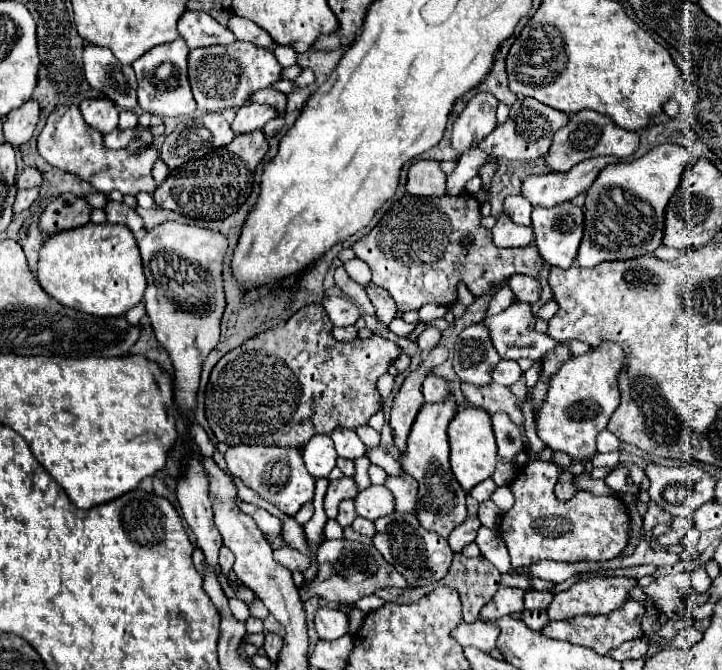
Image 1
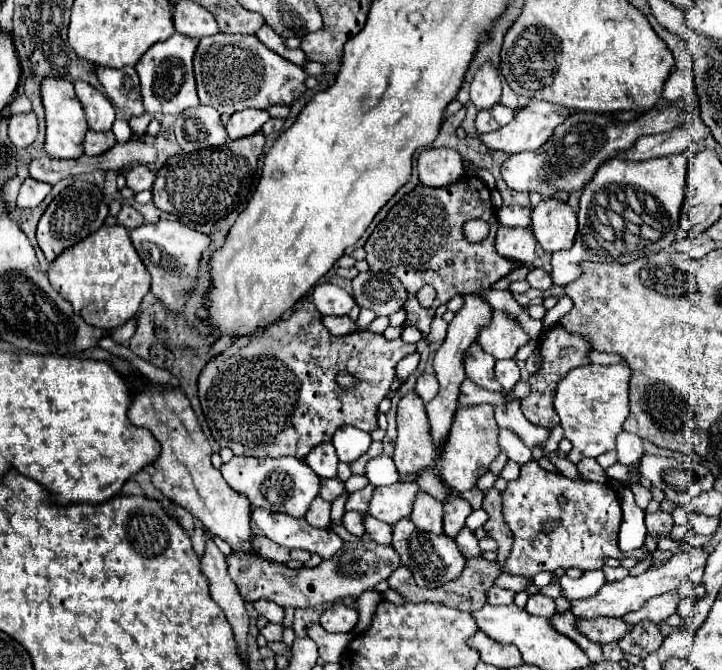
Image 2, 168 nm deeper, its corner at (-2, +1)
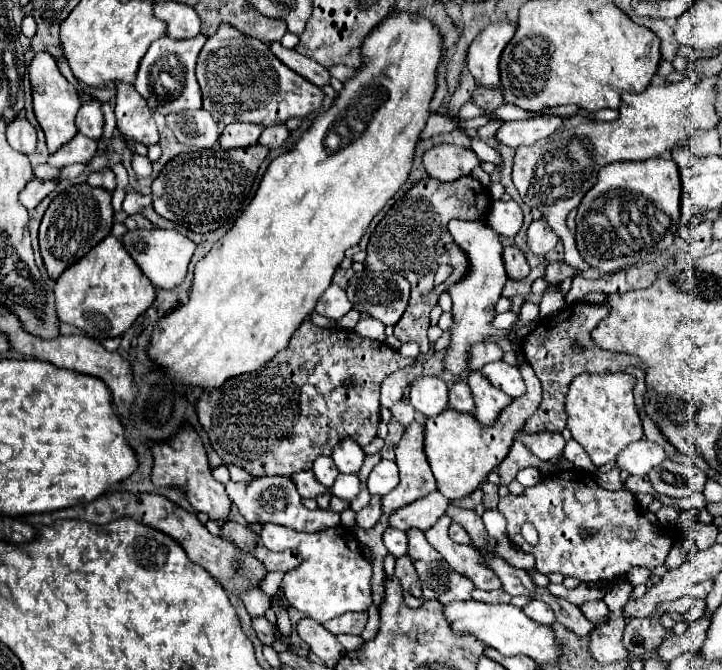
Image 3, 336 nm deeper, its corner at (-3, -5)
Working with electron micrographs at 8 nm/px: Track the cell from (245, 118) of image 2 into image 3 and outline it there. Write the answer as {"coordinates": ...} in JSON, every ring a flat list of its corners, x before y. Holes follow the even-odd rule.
{"coordinates":[[234,123,234,125,226,125,222,131,222,149,234,149,234,147,250,147,256,145,260,133,262,133,262,125,254,125,254,123]]}

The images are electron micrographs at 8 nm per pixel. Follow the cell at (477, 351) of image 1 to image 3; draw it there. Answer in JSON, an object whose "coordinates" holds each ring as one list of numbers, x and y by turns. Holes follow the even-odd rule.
{"coordinates":[[478,371,470,373,468,385,472,389,472,397,476,405,476,411,474,411,476,421,482,427,492,427,498,415,502,413,502,409,512,403,512,397,506,395,504,391,498,391,496,387,490,387,490,383,486,383,486,379,482,379]]}

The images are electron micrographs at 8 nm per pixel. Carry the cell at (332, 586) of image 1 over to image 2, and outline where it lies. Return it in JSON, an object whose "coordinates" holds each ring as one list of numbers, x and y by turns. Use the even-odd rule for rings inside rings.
{"coordinates":[[363,537,353,543,345,543,335,557,321,561,313,569,289,569,287,565,269,563,261,557,249,553,233,553,227,557,229,577,237,585,241,597,245,601,271,599,281,607,317,607,317,605,333,605,343,597,359,597,365,591,371,591,379,581,385,581,397,567,399,557,391,545,379,545,377,541]]}

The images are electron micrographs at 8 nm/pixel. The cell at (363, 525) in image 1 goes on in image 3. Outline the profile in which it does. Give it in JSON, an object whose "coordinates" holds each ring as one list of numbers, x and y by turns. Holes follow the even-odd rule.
{"coordinates":[[388,527,388,529,384,531,384,545,386,545,386,549,388,549,394,557,402,557,402,555,406,555,406,551,408,551,408,537,406,537,404,531,394,529,394,527]]}

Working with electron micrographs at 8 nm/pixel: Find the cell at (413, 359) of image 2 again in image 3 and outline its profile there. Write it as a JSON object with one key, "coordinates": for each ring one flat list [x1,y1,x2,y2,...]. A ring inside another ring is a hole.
{"coordinates":[[414,361,410,367,400,369,396,373,392,373,384,383,382,383,382,397,380,397,380,405,382,407,392,407,406,391,406,387,418,377,422,375,422,363]]}

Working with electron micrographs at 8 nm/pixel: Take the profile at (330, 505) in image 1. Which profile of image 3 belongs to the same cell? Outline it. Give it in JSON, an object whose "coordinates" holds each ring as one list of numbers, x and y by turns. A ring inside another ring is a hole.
{"coordinates":[[298,471,294,475,290,475,290,479,294,481,298,493,304,497,304,499,316,499,320,493,330,493,330,489,324,489,322,485,318,485,318,481,314,479,314,473,312,471]]}

